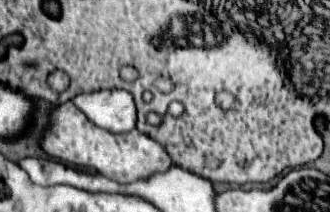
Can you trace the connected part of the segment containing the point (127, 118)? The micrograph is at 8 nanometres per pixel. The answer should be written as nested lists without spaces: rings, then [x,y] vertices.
[[[92,91],[72,99],[98,127],[110,133],[126,133],[136,127],[136,107],[128,91]]]

